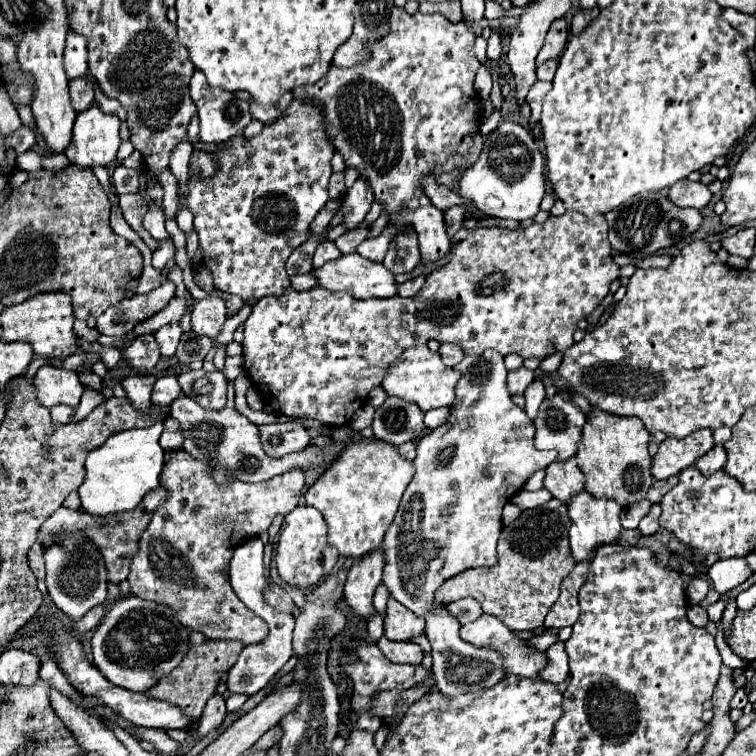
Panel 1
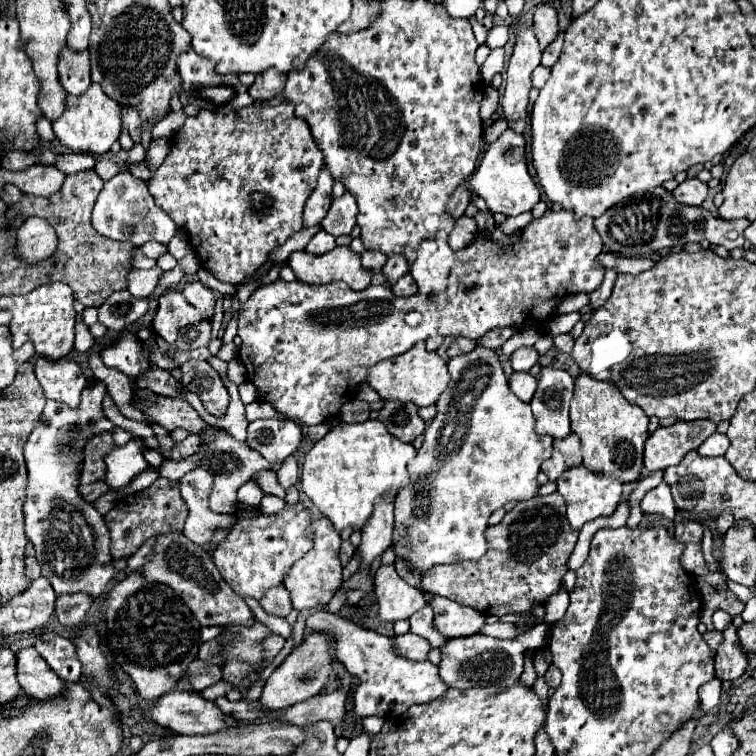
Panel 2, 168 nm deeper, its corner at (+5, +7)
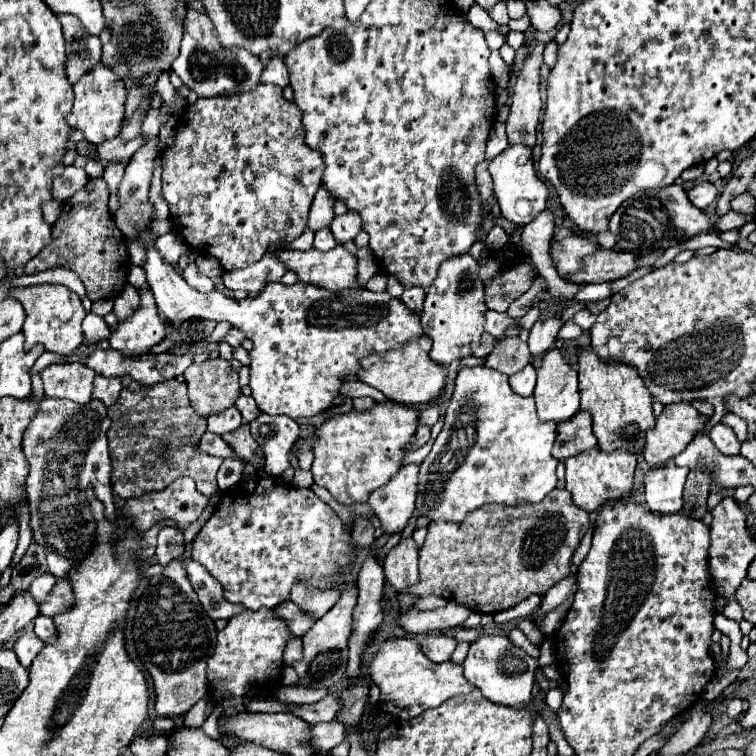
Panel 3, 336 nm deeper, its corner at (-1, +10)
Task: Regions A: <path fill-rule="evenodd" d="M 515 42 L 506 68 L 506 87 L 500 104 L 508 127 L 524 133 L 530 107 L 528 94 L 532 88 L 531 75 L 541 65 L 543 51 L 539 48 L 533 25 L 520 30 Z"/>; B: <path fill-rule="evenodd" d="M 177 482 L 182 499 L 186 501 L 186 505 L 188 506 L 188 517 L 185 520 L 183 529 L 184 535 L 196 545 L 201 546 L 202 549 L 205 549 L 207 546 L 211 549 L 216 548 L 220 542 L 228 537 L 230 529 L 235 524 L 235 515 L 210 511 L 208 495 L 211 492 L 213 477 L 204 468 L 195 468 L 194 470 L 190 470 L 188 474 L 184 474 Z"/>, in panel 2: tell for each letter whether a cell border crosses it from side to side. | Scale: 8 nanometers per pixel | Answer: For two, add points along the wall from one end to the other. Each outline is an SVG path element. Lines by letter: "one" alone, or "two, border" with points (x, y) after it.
A: one
B: one

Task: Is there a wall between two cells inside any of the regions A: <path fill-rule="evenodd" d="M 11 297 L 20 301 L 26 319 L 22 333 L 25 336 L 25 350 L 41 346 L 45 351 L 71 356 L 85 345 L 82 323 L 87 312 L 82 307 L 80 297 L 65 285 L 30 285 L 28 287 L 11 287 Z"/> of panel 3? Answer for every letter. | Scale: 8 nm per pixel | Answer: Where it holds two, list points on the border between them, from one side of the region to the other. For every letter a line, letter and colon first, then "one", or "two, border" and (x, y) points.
A: one

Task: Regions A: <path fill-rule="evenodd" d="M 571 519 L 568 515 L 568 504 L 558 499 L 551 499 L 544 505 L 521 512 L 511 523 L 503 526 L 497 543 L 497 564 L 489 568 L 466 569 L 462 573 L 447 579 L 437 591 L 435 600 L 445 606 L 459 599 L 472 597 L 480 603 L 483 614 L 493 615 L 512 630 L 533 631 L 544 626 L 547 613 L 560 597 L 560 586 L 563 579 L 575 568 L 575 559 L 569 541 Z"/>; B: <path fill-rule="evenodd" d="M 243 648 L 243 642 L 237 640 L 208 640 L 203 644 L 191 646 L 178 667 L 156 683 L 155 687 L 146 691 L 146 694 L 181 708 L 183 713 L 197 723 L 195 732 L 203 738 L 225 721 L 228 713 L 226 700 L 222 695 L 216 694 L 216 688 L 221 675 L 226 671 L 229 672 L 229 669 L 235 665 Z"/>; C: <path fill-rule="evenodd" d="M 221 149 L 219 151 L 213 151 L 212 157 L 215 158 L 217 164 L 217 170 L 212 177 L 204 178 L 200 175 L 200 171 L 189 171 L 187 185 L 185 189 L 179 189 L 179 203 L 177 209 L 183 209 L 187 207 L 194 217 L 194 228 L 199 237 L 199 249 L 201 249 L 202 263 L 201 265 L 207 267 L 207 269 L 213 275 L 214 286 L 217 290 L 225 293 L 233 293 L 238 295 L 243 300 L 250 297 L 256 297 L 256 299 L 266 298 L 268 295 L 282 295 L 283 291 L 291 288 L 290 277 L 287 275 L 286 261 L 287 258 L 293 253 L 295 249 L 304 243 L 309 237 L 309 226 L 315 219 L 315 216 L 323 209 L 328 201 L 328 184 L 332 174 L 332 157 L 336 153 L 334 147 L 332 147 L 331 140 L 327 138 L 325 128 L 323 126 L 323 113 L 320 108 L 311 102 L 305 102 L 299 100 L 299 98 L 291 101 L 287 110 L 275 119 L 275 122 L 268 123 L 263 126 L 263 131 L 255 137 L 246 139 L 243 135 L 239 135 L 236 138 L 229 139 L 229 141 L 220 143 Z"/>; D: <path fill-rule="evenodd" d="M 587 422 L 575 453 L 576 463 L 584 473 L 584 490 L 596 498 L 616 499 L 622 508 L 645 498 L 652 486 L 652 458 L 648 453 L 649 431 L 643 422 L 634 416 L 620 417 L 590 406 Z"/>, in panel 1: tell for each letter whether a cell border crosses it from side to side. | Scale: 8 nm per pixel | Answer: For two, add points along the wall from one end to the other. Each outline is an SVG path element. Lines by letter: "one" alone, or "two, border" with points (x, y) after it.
A: one
B: two, border (215, 694), (202, 708), (197, 722)
C: one
D: one

